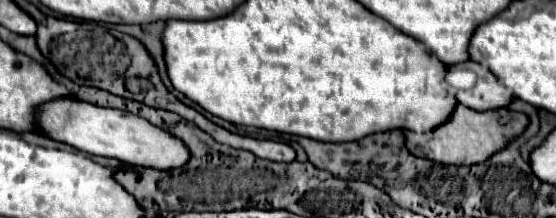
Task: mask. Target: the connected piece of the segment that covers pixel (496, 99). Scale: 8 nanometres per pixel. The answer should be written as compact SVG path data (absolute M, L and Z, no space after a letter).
M473 63L473 71L477 73L477 85L469 91L457 89L457 101L471 107L471 109L495 109L499 105L509 105L511 103L511 93L495 81L493 73L483 69L483 65Z

